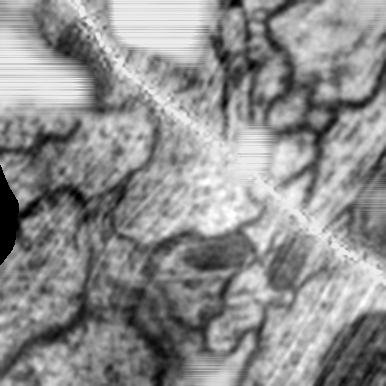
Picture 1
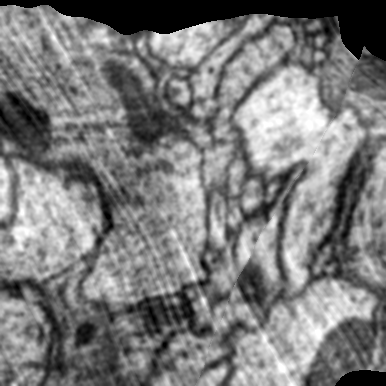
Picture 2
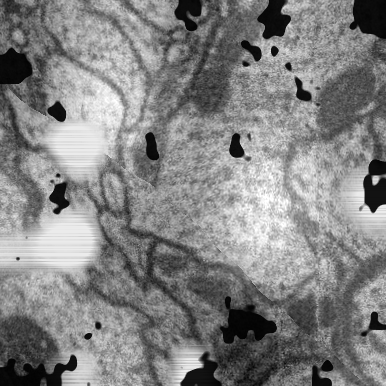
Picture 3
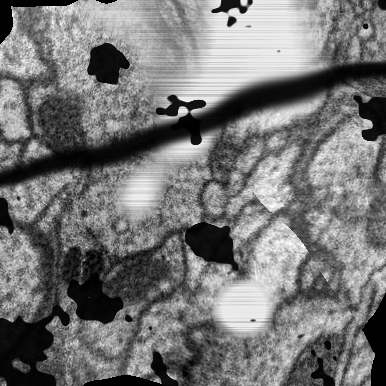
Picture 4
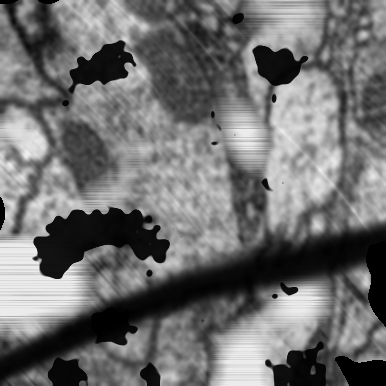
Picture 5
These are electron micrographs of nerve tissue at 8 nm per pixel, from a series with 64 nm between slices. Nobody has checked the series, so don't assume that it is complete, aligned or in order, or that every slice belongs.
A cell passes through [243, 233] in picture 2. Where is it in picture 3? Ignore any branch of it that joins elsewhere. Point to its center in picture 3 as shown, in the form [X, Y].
[84, 206]

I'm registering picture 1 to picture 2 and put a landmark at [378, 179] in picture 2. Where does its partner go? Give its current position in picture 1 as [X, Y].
[383, 183]

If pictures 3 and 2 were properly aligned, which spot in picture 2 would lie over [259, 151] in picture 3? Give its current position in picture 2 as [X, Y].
[127, 204]

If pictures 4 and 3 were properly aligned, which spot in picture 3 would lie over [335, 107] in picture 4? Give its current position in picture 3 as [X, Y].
[15, 147]

